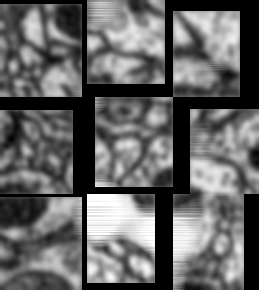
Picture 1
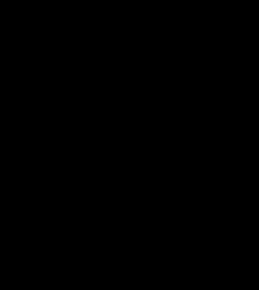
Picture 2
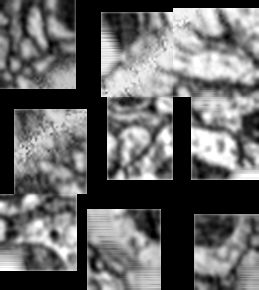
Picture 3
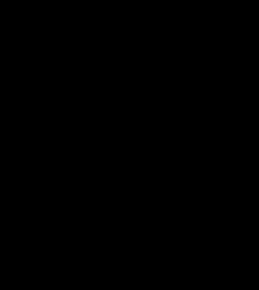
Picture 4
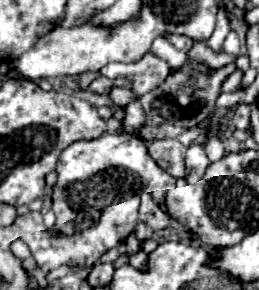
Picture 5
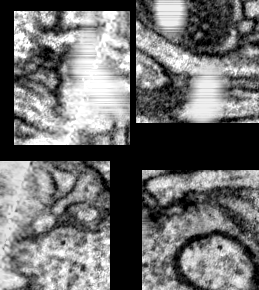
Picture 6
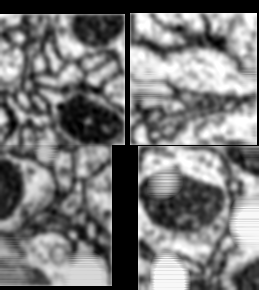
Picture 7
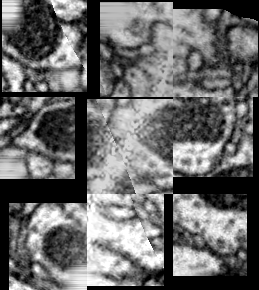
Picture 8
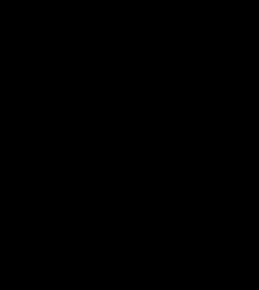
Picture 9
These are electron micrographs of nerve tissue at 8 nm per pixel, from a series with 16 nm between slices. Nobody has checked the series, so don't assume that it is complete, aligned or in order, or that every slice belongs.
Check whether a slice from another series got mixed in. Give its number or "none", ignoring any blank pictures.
6

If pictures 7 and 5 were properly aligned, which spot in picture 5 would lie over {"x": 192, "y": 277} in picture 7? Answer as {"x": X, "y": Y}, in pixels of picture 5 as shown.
{"x": 56, "y": 283}

